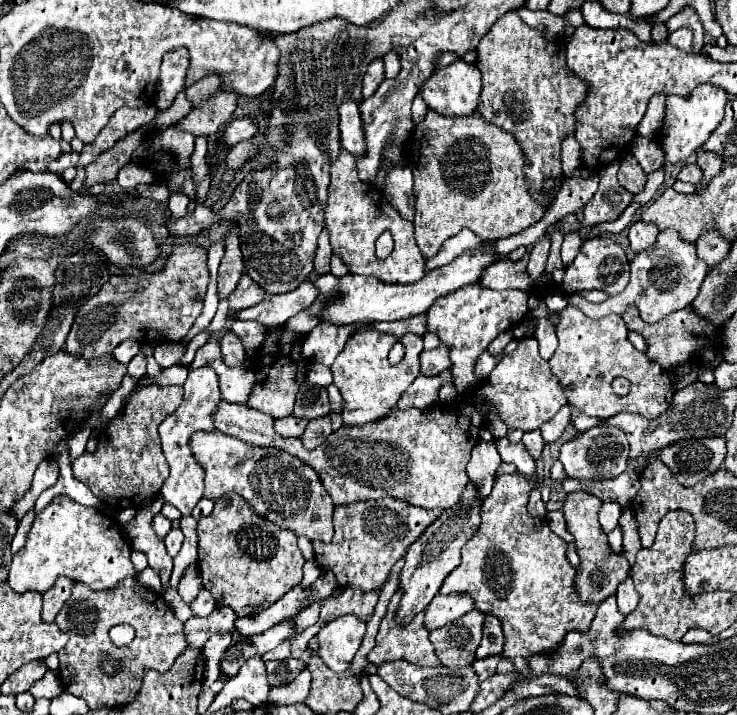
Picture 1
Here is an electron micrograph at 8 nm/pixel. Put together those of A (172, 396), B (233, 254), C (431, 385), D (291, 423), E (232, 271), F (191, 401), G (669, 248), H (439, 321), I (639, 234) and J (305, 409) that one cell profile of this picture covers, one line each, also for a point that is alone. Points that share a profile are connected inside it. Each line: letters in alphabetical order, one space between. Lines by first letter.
A
B E
C
D
F
G
H
I
J

